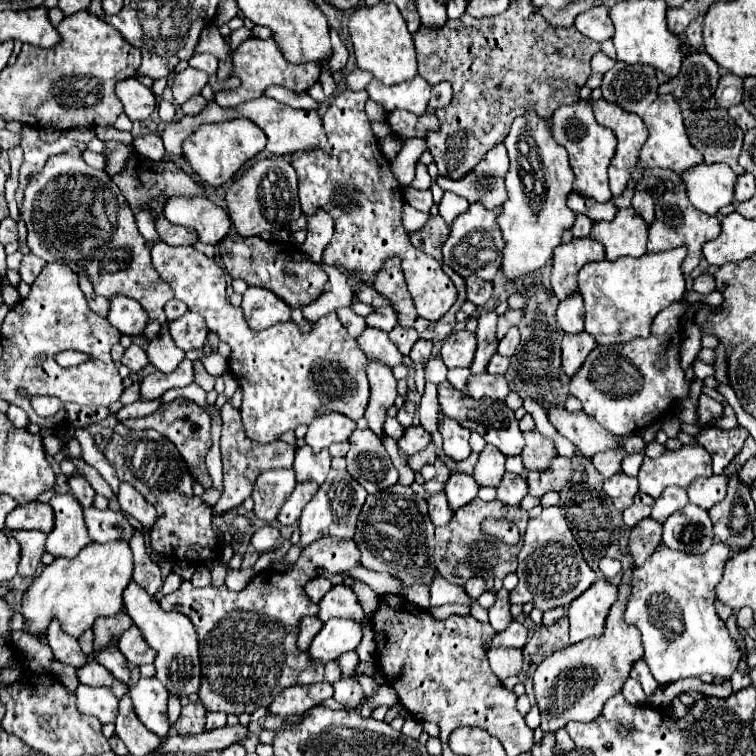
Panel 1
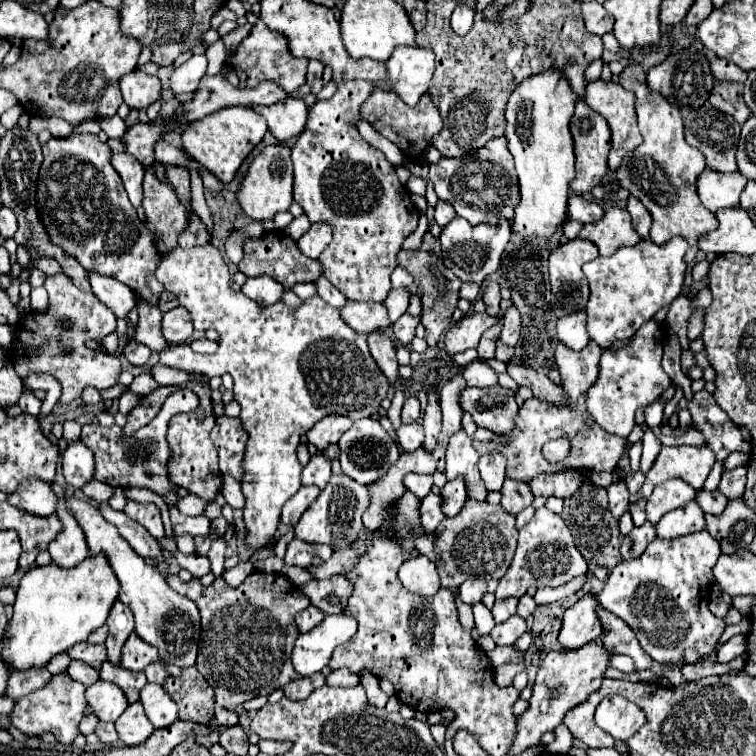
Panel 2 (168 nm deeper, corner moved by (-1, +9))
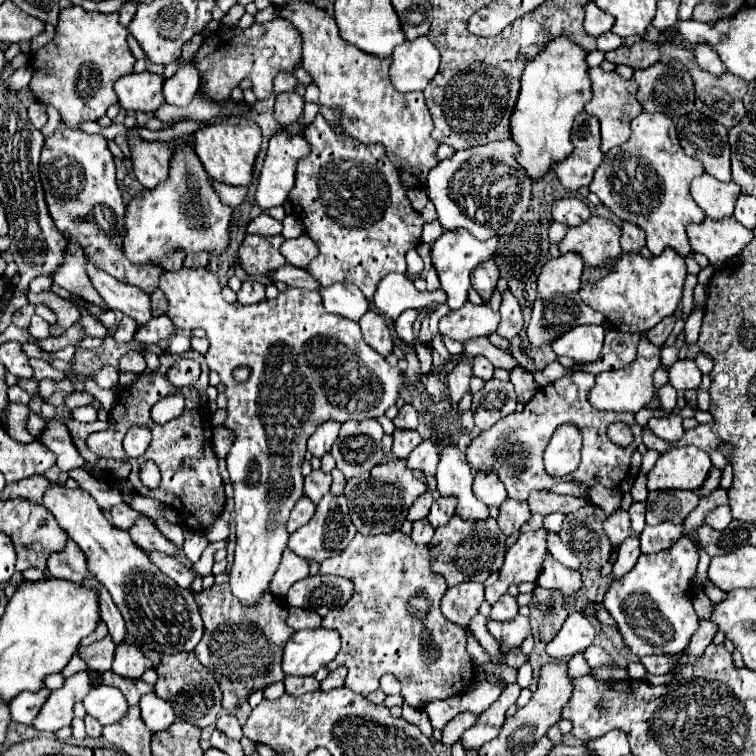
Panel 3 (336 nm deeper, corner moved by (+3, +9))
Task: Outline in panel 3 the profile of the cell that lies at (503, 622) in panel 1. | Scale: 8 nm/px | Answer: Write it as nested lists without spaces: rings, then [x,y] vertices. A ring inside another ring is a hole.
[[[502,595],[500,601],[496,601],[492,605],[492,611],[490,611],[490,619],[494,621],[510,621],[518,615],[518,603],[512,595]]]

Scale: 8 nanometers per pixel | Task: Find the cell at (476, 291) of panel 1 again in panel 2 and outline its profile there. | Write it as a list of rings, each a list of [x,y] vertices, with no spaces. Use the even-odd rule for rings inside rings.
[[[462,283],[462,289],[460,289],[460,297],[464,299],[470,299],[470,301],[476,301],[476,297],[482,293],[482,287],[478,283]]]

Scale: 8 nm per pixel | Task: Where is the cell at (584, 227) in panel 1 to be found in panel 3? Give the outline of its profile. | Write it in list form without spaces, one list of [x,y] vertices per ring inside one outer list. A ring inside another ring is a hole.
[[[552,223],[550,225],[550,231],[548,231],[548,239],[550,239],[550,243],[560,243],[562,239],[564,239],[564,235],[566,235],[566,231],[568,231],[568,227],[564,225],[564,223]]]

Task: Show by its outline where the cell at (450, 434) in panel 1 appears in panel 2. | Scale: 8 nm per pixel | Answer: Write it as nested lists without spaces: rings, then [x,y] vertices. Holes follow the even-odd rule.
[[[464,429],[450,437],[450,445],[446,449],[446,479],[454,479],[458,475],[464,477],[468,487],[468,497],[486,499],[488,491],[478,473],[478,457],[480,453],[474,449],[472,437],[466,435]]]

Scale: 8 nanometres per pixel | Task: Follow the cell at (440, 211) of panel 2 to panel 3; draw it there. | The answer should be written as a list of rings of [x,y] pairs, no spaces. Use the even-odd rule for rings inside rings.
[[[438,221],[426,223],[426,225],[424,225],[424,233],[422,233],[422,241],[432,245],[432,243],[442,235],[442,233],[444,233],[444,229],[442,229],[442,225],[440,225]]]

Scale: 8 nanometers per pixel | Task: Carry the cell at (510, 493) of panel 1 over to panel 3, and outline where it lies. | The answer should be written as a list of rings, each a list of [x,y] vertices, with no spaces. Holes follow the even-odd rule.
[[[506,499],[500,505],[498,525],[500,525],[500,529],[502,529],[502,533],[506,537],[510,537],[512,533],[516,533],[528,519],[530,519],[528,503],[520,503],[520,501],[514,501],[514,499]]]

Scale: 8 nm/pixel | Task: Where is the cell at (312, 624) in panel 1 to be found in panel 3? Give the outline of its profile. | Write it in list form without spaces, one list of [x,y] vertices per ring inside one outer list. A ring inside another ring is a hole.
[[[290,607],[288,625],[290,625],[294,631],[300,631],[300,629],[318,629],[318,627],[320,627],[320,621],[322,621],[320,615],[316,615],[314,611]]]

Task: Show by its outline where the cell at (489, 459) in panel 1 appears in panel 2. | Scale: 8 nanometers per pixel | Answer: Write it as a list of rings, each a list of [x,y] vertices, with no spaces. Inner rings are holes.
[[[496,451],[496,455],[482,455],[478,461],[478,469],[486,489],[490,491],[502,489],[502,483],[506,479],[506,459],[504,455],[500,455],[500,451]]]

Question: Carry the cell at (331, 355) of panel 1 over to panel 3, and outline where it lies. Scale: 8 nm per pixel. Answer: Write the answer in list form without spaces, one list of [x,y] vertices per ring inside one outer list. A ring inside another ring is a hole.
[[[180,269],[176,273],[164,273],[162,279],[160,279],[160,289],[162,293],[166,295],[168,299],[168,311],[166,315],[172,319],[175,328],[189,328],[200,327],[206,331],[208,335],[208,341],[210,341],[210,349],[206,351],[206,363],[212,371],[216,371],[220,375],[220,381],[222,385],[226,387],[226,397],[228,397],[228,405],[226,405],[226,411],[228,411],[228,417],[224,421],[224,427],[232,427],[234,431],[234,443],[226,455],[226,463],[228,463],[228,473],[230,473],[230,481],[232,481],[232,487],[234,487],[234,501],[236,501],[236,555],[234,555],[234,563],[232,563],[232,569],[230,569],[230,589],[232,593],[238,597],[238,601],[244,605],[244,607],[254,607],[256,603],[260,603],[260,597],[264,593],[270,593],[270,581],[280,565],[280,559],[282,559],[282,553],[284,549],[288,547],[288,531],[286,531],[286,521],[288,521],[288,515],[292,511],[292,507],[296,505],[296,501],[304,495],[302,487],[304,487],[304,479],[300,475],[300,467],[302,467],[302,461],[304,461],[304,453],[306,453],[306,441],[308,437],[316,431],[318,425],[322,425],[324,421],[328,419],[334,419],[338,423],[344,423],[348,419],[354,419],[354,421],[362,421],[362,419],[370,419],[370,417],[380,417],[384,415],[384,411],[388,407],[392,407],[400,395],[400,391],[404,389],[404,375],[398,367],[390,367],[386,363],[386,359],[372,351],[372,347],[368,347],[368,343],[362,339],[362,333],[360,333],[360,325],[356,321],[350,321],[350,319],[344,319],[340,315],[332,315],[328,311],[324,311],[322,307],[322,301],[320,301],[320,295],[316,295],[314,291],[308,291],[308,289],[286,289],[284,293],[280,293],[276,299],[268,301],[260,301],[256,305],[242,305],[242,303],[226,303],[220,295],[220,283],[218,283],[218,277],[214,273],[210,273],[208,269]],[[238,365],[248,365],[252,375],[246,383],[238,383],[234,381],[232,377],[232,371],[238,367]]]

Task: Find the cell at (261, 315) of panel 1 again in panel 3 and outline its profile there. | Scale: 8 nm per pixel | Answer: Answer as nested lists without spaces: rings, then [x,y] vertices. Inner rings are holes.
[[[244,281],[242,289],[238,291],[238,301],[240,303],[258,303],[264,299],[266,287],[258,281]]]

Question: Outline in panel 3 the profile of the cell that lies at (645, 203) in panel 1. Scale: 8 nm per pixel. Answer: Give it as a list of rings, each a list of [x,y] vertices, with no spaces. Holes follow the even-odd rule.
[[[622,223],[622,237],[620,237],[622,253],[640,253],[646,245],[646,235],[640,227],[632,223]]]

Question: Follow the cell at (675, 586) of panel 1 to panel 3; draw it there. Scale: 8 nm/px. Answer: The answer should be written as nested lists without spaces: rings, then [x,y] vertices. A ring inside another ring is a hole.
[[[680,537],[670,549],[652,555],[640,555],[638,563],[630,573],[626,573],[620,581],[612,581],[610,589],[604,595],[604,607],[616,621],[616,629],[628,647],[630,653],[644,657],[644,655],[666,655],[666,653],[680,653],[688,647],[690,637],[698,629],[698,617],[692,607],[692,589],[690,579],[696,575],[698,567],[698,549],[690,537]]]

